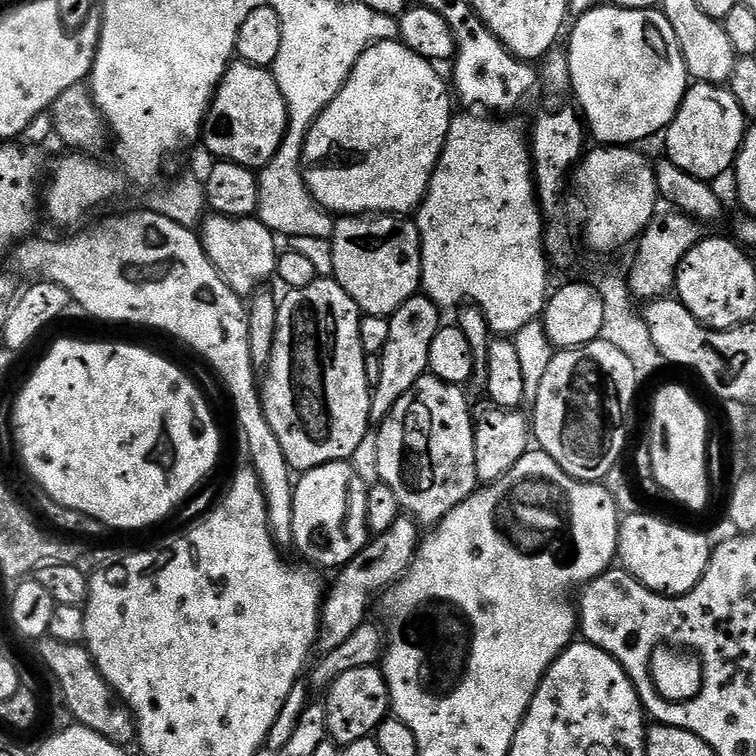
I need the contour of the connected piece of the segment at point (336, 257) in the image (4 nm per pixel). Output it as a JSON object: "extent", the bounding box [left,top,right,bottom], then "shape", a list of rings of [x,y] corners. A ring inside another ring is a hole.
{"extent":[331,214,421,317],"shape":[[[396,214],[341,215],[332,225],[331,279],[354,298],[366,316],[389,317],[421,291],[420,235],[411,219]]]}

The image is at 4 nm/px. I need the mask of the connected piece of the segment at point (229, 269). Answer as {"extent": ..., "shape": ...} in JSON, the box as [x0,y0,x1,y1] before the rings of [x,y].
{"extent":[198,214,278,298],"shape":[[[208,214],[199,225],[198,237],[214,270],[218,270],[226,286],[230,286],[230,290],[241,298],[251,297],[263,285],[260,283],[276,271],[278,240],[259,218],[243,216],[239,220],[229,216]]]}

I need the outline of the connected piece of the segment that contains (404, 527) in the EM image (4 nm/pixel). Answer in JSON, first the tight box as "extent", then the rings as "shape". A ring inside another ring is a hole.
{"extent":[315,514,419,654],"shape":[[[401,514],[386,531],[377,533],[369,539],[363,550],[350,563],[339,569],[340,577],[333,582],[329,592],[327,589],[322,600],[315,651],[320,651],[320,654],[332,652],[339,644],[349,640],[354,630],[358,630],[361,624],[365,623],[364,610],[368,606],[368,595],[375,589],[389,587],[407,571],[415,556],[419,538],[417,521],[406,514]]]}

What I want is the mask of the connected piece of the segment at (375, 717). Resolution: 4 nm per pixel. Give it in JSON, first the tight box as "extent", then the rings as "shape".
{"extent":[322,666,390,746],"shape":[[[376,666],[355,668],[331,677],[328,693],[322,699],[324,709],[324,731],[327,739],[337,746],[347,746],[359,740],[369,739],[377,725],[390,712],[388,684],[381,669]]]}

